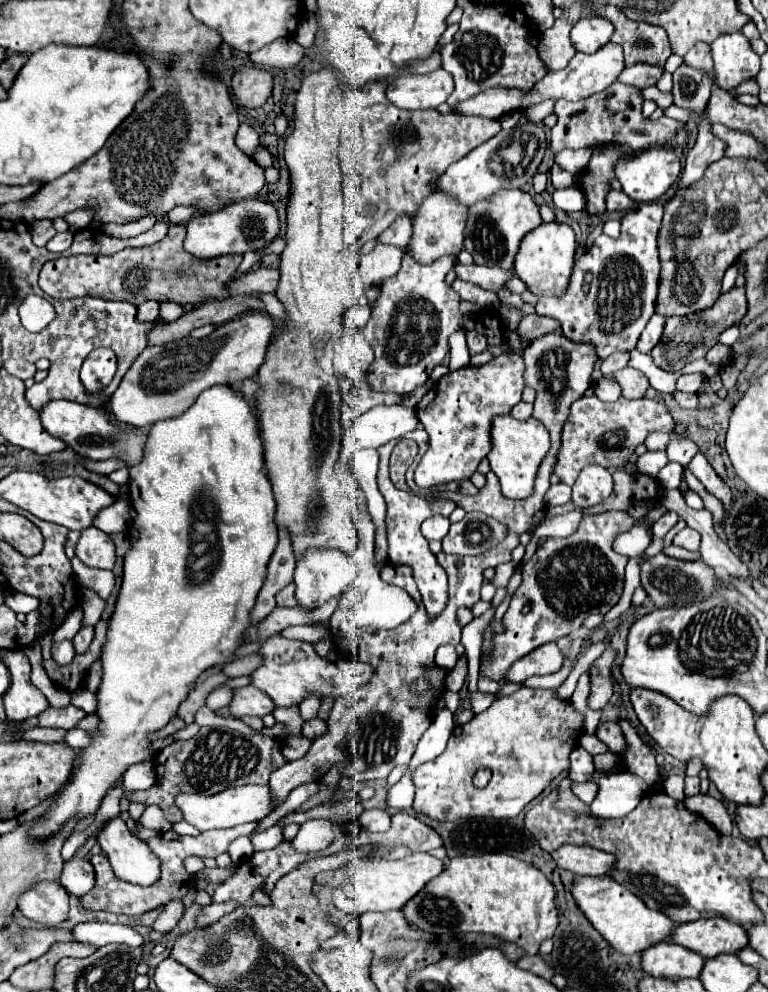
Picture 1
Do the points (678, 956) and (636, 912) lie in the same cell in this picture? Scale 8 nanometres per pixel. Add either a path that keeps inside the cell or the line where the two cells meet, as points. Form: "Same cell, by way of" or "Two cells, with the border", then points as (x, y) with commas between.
Two cells, with the border (639, 954), (643, 950), (646, 950), (649, 946), (652, 946), (657, 942), (661, 942), (661, 940), (669, 939)

